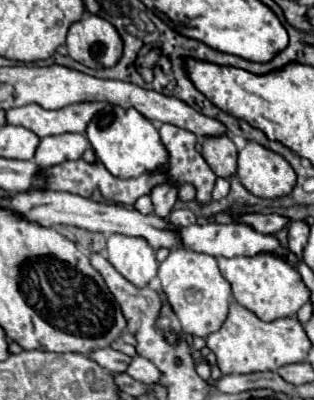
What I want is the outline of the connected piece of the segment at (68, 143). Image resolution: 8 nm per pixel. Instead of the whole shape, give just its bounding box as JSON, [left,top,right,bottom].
[35,134,89,168]

